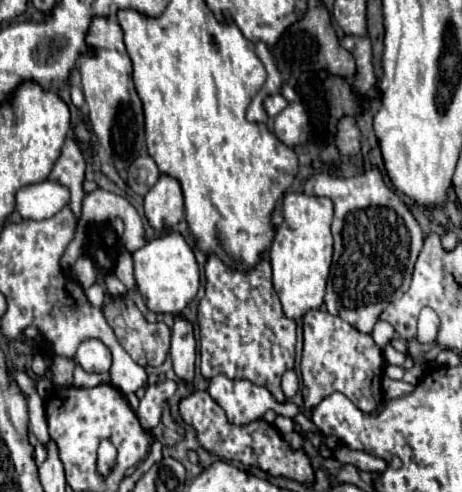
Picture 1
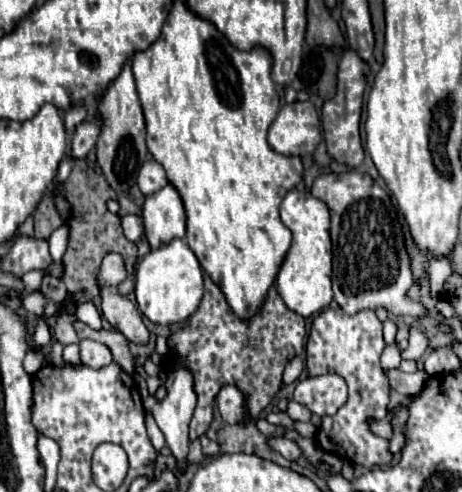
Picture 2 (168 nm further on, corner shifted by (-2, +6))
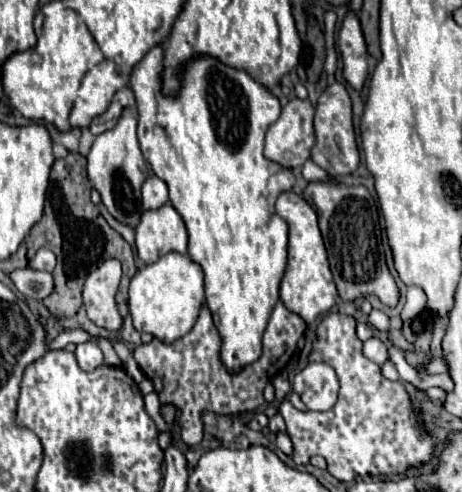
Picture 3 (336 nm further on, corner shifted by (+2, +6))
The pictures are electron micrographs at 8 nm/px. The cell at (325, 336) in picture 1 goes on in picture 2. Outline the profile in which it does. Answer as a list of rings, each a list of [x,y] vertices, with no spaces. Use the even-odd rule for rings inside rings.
[[[324,309],[314,319],[306,345],[305,365],[310,377],[336,373],[348,385],[348,403],[344,403],[342,409],[336,411],[336,415],[322,417],[322,423],[316,431],[316,443],[322,451],[334,455],[340,453],[340,457],[366,469],[392,461],[388,441],[374,435],[368,423],[368,419],[378,421],[388,413],[390,385],[384,369],[380,367],[382,349],[382,323],[372,309],[358,311],[356,315],[346,315],[342,313],[342,309]]]

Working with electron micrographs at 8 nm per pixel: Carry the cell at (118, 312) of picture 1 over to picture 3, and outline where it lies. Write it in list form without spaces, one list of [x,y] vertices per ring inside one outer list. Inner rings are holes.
[[[118,259],[102,261],[86,279],[84,283],[84,307],[88,317],[108,331],[118,331],[124,323],[122,315],[118,313],[118,305],[114,295],[118,291],[122,277],[122,265]]]

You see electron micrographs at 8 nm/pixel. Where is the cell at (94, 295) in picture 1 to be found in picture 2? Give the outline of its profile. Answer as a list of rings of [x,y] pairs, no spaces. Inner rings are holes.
[[[88,301],[88,303],[82,303],[78,309],[76,309],[76,317],[86,323],[88,327],[92,329],[102,329],[102,319],[100,319],[100,313],[96,311],[96,307]]]

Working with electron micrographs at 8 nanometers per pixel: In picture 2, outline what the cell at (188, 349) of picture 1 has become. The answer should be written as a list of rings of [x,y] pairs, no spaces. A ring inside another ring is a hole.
[[[178,369],[178,371],[172,371],[164,383],[166,387],[166,397],[164,399],[146,399],[144,401],[144,407],[148,413],[154,415],[158,427],[162,429],[164,437],[166,437],[166,445],[170,447],[172,455],[176,457],[178,461],[178,471],[184,473],[186,467],[188,467],[188,461],[186,461],[186,455],[188,455],[188,445],[190,445],[190,439],[188,439],[188,423],[190,423],[190,417],[194,413],[194,407],[196,407],[196,393],[194,393],[194,381],[192,381],[192,373],[188,369]]]

